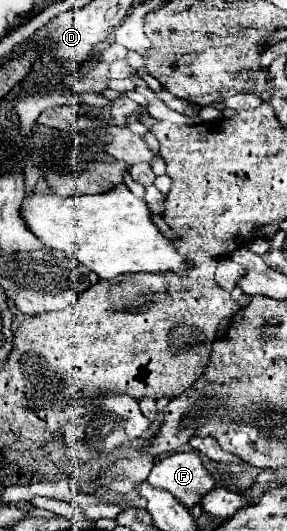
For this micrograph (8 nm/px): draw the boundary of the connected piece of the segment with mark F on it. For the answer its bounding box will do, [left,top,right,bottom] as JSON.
[148,451,216,509]

